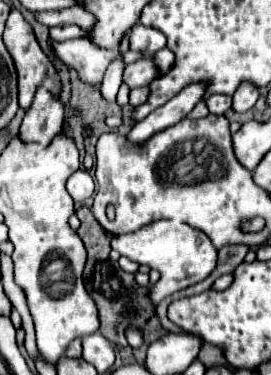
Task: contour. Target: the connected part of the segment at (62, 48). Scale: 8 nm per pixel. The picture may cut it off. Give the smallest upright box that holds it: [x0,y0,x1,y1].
[53,39,139,87]

